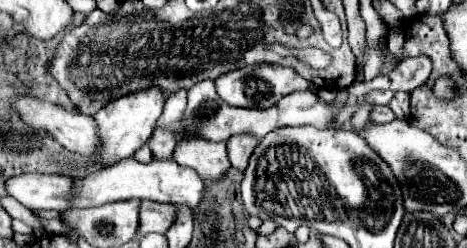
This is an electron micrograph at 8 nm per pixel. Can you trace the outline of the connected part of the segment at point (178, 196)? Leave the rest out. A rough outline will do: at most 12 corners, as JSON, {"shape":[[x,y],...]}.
{"shape":[[119,161],[77,179],[71,207],[153,199],[197,207],[203,181],[175,161]]}

